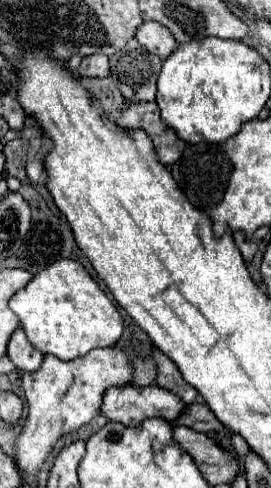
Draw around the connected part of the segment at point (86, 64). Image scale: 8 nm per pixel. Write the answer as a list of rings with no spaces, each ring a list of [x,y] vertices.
[[[95,54],[95,56],[87,56],[83,58],[79,70],[79,76],[87,76],[87,78],[103,78],[109,74],[109,60],[103,54]]]

